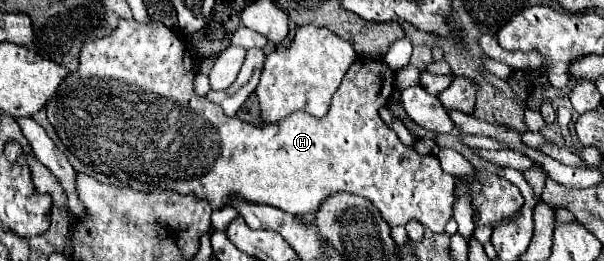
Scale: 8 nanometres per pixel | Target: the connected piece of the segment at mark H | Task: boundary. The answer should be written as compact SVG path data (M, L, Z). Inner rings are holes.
M120 20L118 30L114 30L110 36L106 38L98 38L92 42L86 42L82 52L80 52L80 68L72 74L68 74L68 78L60 84L56 96L48 102L46 112L48 112L48 120L54 126L58 138L64 142L64 146L76 156L80 158L84 164L92 166L96 172L102 174L114 174L118 180L126 180L126 174L130 174L130 178L136 178L140 182L148 182L148 184L156 184L156 186L168 186L176 192L182 194L190 194L194 192L198 198L204 200L212 200L216 206L222 206L222 196L240 196L248 202L258 202L258 204L270 204L274 208L280 208L292 216L304 216L310 212L316 212L318 206L336 192L350 192L350 194L358 194L362 198L368 198L382 214L382 218L390 224L390 226L398 226L398 224L406 224L408 220L416 218L420 220L426 228L430 228L432 232L442 232L446 222L452 218L452 204L454 204L454 184L456 178L448 176L442 168L440 168L440 160L436 156L422 156L418 154L412 146L406 146L400 142L400 138L390 130L390 126L386 126L382 122L382 118L378 116L378 110L388 102L392 90L394 90L394 82L396 82L396 72L384 62L384 60L356 60L350 70L346 72L340 88L336 90L336 94L332 96L332 104L330 110L324 118L314 118L312 114L306 112L294 112L288 118L276 122L276 124L266 124L266 126L252 126L246 124L238 118L226 118L222 108L208 102L202 96L194 94L194 76L196 76L198 68L196 62L190 56L190 50L184 46L182 42L182 34L174 32L170 28L166 28L160 22L150 22L150 24L138 24L138 22L128 22L128 20Z

